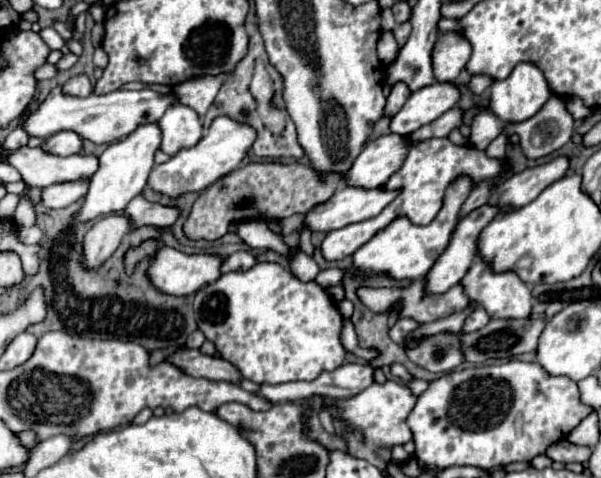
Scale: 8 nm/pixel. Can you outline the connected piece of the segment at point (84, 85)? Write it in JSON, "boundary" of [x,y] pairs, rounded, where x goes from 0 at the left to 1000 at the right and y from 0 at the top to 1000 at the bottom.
{"boundary":[[[123,159],[106,176],[106,192],[120,197],[120,201],[146,201],[146,197],[153,197],[153,188],[156,188],[156,180],[146,159]]]}

